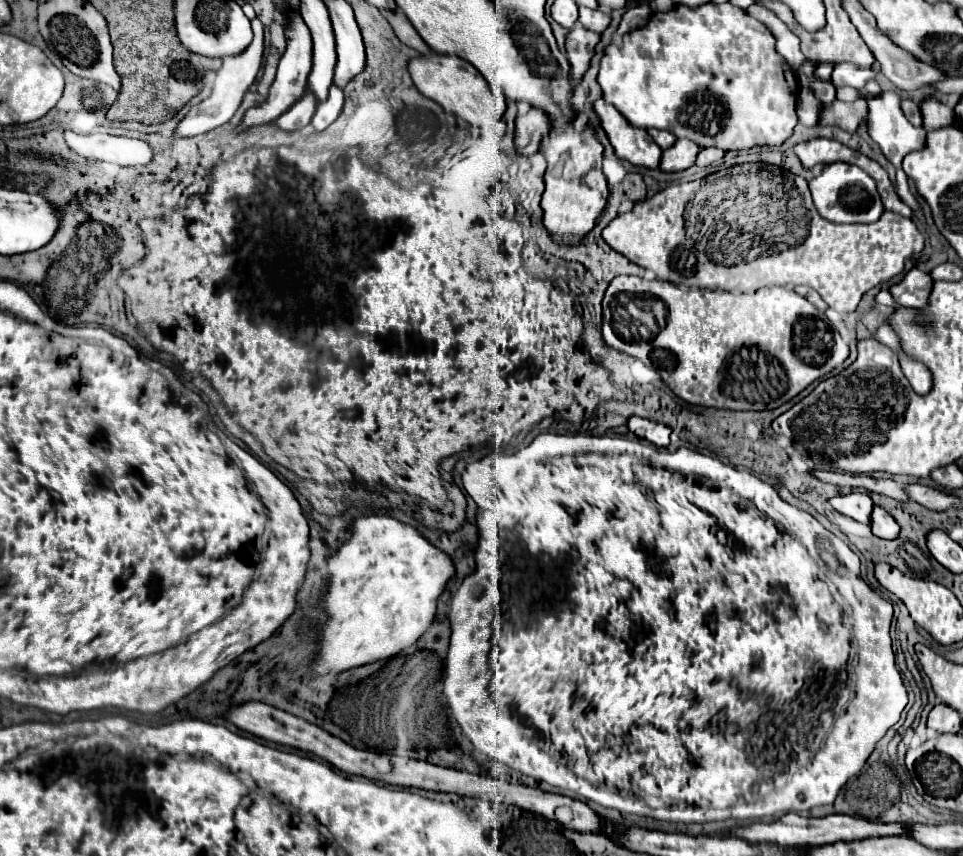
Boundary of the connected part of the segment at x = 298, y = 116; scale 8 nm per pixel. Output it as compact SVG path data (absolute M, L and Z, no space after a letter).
M306 87L304 89L304 95L286 111L282 113L278 119L276 119L276 125L284 131L294 131L294 129L300 129L300 127L306 127L316 111L316 97L314 93Z

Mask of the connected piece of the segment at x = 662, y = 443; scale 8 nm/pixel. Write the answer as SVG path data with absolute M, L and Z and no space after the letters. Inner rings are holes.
M630 417L628 419L628 429L638 437L654 443L656 447L668 447L670 443L670 427L644 419L644 417Z

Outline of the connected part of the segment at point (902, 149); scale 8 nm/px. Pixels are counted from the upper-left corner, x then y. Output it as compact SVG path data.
M882 91L880 97L868 99L868 135L874 143L878 143L878 147L882 149L882 153L886 155L886 159L896 167L896 181L898 181L897 193L899 197L912 209L919 209L919 204L915 196L911 193L908 185L908 177L902 171L902 159L904 155L908 155L914 149L922 149L926 143L926 131L924 129L916 129L906 117L902 107L898 105L898 95L888 95L888 91Z

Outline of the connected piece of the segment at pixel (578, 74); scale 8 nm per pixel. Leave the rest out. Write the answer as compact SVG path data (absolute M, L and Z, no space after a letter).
M574 27L568 37L566 37L566 51L572 63L572 75L574 75L574 83L578 83L582 79L582 75L588 69L588 63L594 55L594 47L598 45L600 35L594 31L588 31L584 27Z

